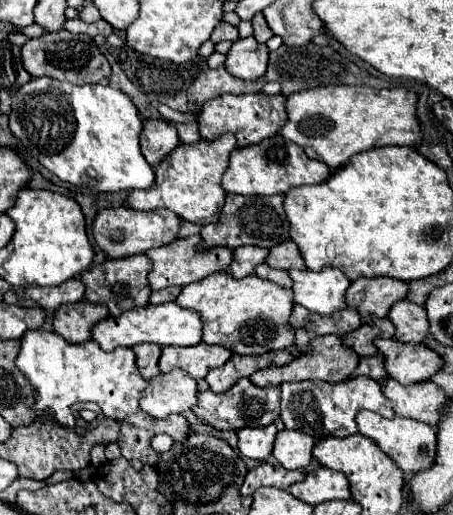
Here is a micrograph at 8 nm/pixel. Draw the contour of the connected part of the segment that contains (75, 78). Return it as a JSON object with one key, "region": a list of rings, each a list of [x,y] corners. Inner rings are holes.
{"region":[[[56,31],[56,33],[44,33],[38,39],[30,39],[22,47],[22,59],[24,69],[32,77],[52,77],[58,81],[70,81],[72,85],[86,85],[86,83],[102,83],[110,77],[112,67],[108,59],[100,53],[92,37],[76,35],[70,31]]]}

